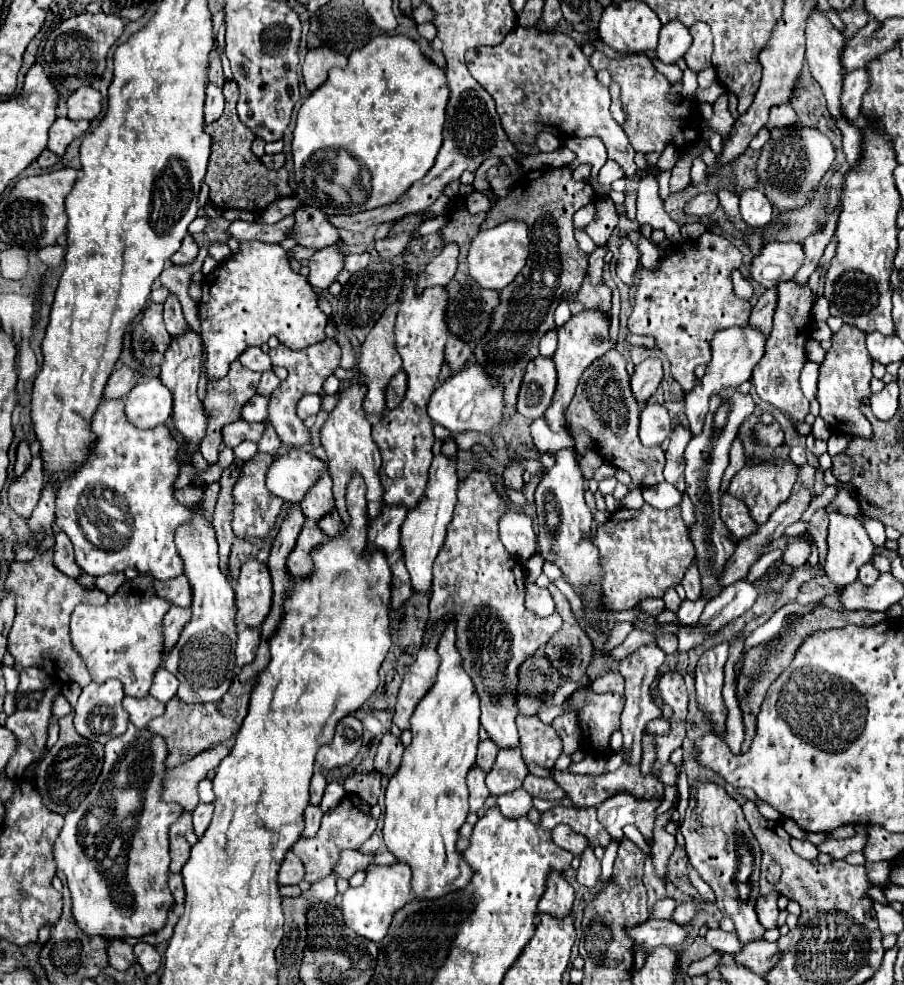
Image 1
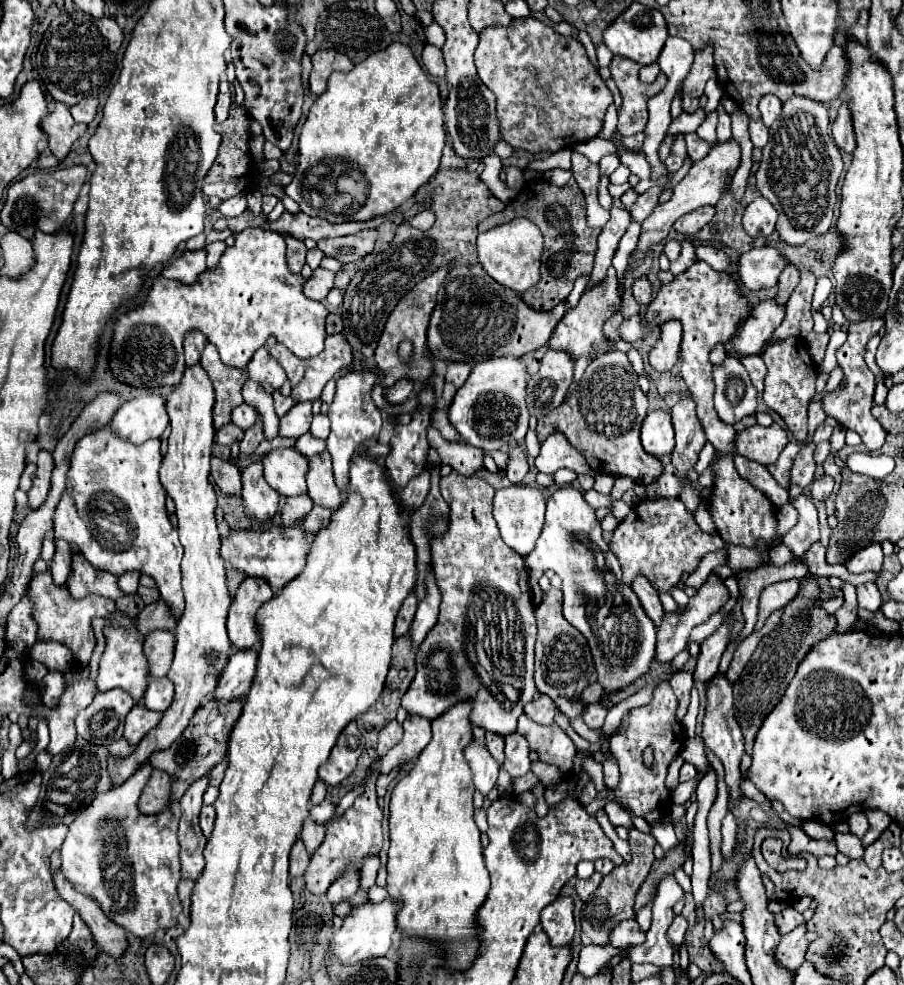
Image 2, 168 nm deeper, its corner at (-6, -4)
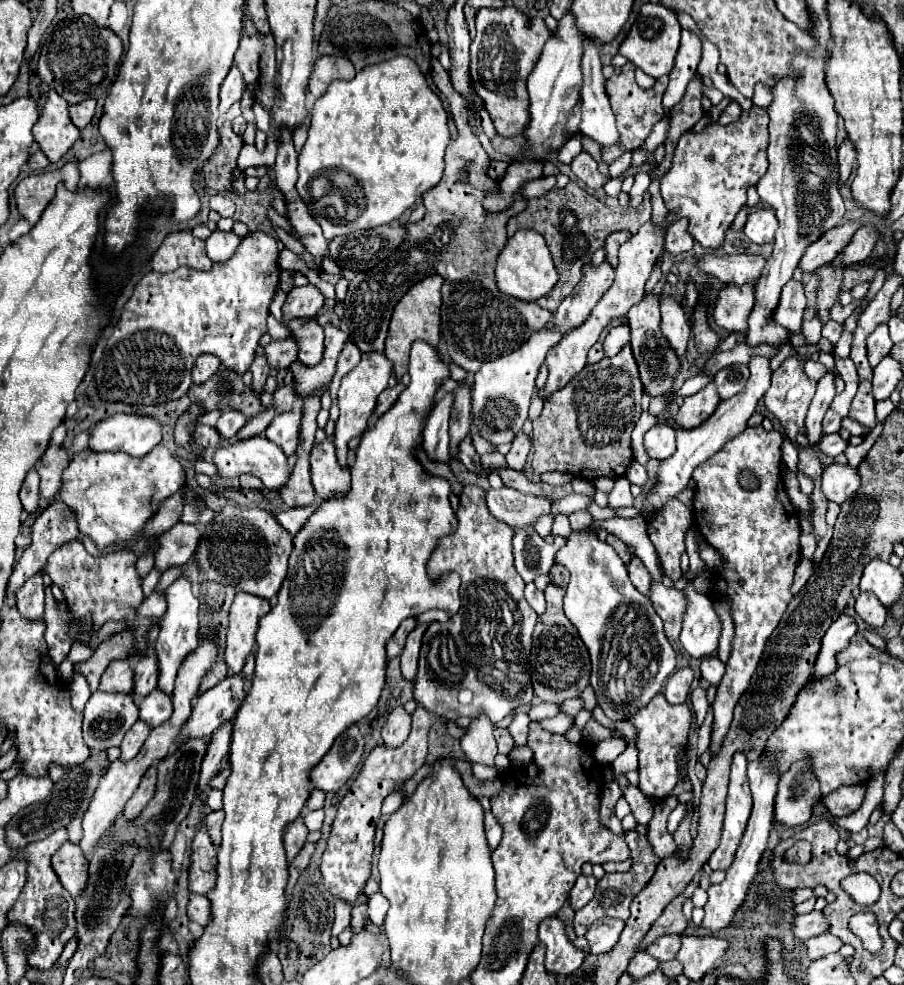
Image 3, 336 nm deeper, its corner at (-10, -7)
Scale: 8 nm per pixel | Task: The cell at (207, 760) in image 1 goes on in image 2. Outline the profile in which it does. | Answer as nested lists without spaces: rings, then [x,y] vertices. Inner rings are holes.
[[[153,769],[139,799],[139,811],[147,815],[161,813],[167,807],[169,797],[171,797],[171,777],[159,769]]]

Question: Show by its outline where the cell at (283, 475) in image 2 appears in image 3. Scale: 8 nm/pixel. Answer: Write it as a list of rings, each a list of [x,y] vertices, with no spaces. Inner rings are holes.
[[[253,436],[249,440],[237,440],[237,442],[229,444],[229,446],[223,446],[223,448],[219,448],[215,452],[213,462],[219,468],[219,476],[235,478],[235,476],[241,476],[241,474],[253,474],[253,476],[261,478],[261,482],[269,490],[283,488],[287,484],[291,472],[293,472],[293,468],[287,462],[285,452],[279,446],[275,446],[271,440],[267,440],[265,436]]]

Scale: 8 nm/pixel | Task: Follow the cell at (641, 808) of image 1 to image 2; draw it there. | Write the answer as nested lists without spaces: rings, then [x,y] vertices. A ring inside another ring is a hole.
[[[661,681],[653,691],[651,701],[643,707],[629,709],[621,719],[621,729],[617,729],[611,737],[611,751],[621,771],[621,783],[617,789],[613,789],[613,793],[625,809],[633,811],[645,821],[661,819],[665,811],[669,811],[671,807],[671,791],[665,787],[665,775],[669,763],[673,761],[675,755],[679,755],[679,749],[685,741],[681,723],[675,717],[677,703],[679,701],[673,695],[671,685],[667,681]],[[647,747],[653,749],[653,757],[655,757],[651,767],[645,767],[643,763],[643,751]]]

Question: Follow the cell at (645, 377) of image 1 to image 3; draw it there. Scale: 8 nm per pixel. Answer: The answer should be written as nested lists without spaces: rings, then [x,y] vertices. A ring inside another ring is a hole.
[[[659,296],[659,300],[661,300],[661,332],[669,342],[669,346],[673,348],[673,352],[679,358],[683,358],[687,342],[691,338],[689,318],[685,316],[685,310],[681,308],[679,302],[667,296]]]

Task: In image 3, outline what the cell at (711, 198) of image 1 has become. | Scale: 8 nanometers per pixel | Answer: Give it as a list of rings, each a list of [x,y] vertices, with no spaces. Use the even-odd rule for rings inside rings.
[[[679,218],[673,222],[673,226],[667,230],[665,236],[665,250],[671,254],[681,254],[691,250],[695,244],[695,238],[689,234],[689,220]]]

